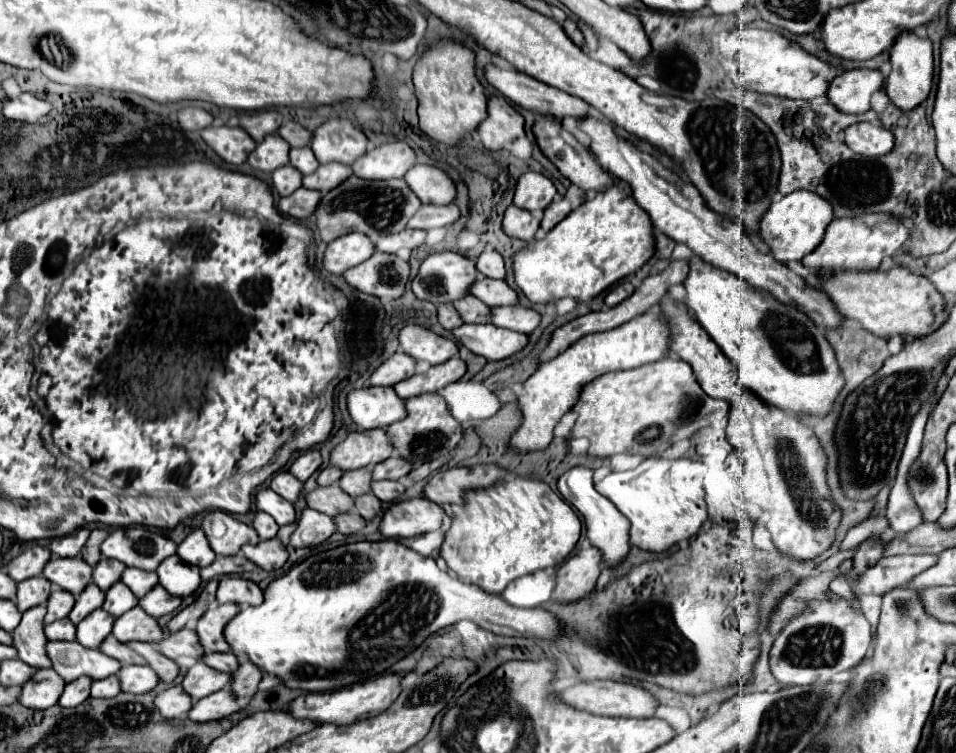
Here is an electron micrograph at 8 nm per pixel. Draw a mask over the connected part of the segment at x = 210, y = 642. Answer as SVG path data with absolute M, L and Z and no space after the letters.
M214 604L198 620L198 638L206 652L228 652L230 646L224 640L224 626L236 616L240 608L236 604Z

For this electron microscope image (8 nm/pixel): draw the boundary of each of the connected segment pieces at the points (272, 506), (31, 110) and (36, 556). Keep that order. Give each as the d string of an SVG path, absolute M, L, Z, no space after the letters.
M264 488L256 494L256 506L258 506L258 510L268 512L280 526L296 520L296 512L294 512L292 502L286 502L286 498L282 498L280 494L276 494L270 488Z
M22 92L16 98L8 98L2 104L2 114L8 120L20 120L20 122L36 122L40 116L46 116L50 112L50 104L36 98L30 92Z
M30 546L20 556L12 558L6 564L6 572L14 582L22 582L22 580L28 580L32 576L38 576L50 558L52 558L52 554L48 548Z

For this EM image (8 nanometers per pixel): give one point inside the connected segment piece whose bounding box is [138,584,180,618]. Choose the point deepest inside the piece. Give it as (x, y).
(157, 602)

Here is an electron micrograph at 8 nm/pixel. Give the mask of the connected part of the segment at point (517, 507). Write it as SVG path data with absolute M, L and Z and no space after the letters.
M516 476L500 480L498 484L482 490L468 490L468 494L464 496L462 512L452 518L450 528L444 534L440 556L462 582L476 584L490 594L500 594L512 580L520 576L548 566L560 566L574 550L580 538L580 530L582 522L578 514L546 482L534 476Z

